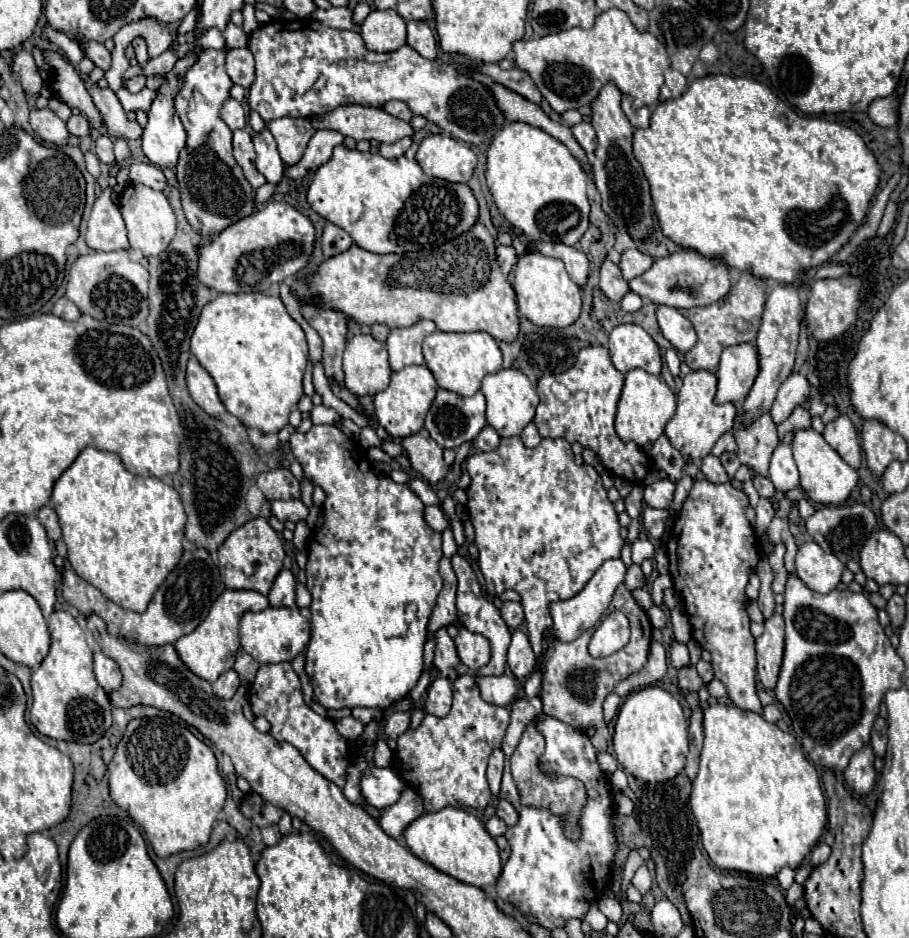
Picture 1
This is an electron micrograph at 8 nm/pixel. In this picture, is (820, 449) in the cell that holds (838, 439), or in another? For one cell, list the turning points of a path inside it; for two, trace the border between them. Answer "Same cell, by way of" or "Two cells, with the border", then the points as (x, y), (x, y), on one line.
Two cells, with the border (822, 433), (824, 440), (840, 454), (842, 460), (852, 468), (857, 469)

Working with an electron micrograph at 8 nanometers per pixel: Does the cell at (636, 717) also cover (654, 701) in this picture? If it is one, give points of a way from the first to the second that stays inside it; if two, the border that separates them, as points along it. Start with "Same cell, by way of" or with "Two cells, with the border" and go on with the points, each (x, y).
Same cell, by way of (645, 710)

